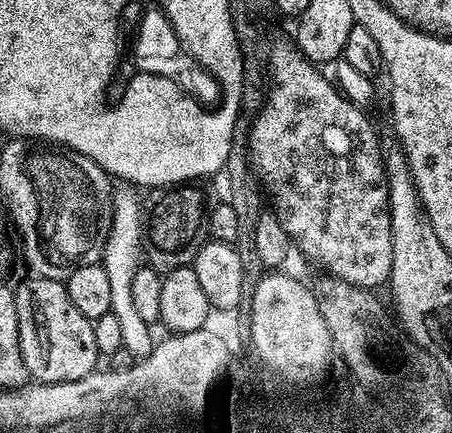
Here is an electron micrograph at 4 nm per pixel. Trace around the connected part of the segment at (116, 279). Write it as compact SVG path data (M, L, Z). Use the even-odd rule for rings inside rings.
M122 201L118 210L114 213L114 222L110 225L110 238L106 241L106 250L100 257L100 263L104 271L108 271L108 283L112 286L112 307L110 312L116 315L120 322L120 339L122 349L130 352L134 359L145 358L153 351L156 337L150 334L151 322L145 321L136 307L132 304L132 275L140 267L143 260L144 250L142 248L142 215L139 202ZM139 260L139 261L138 261Z

